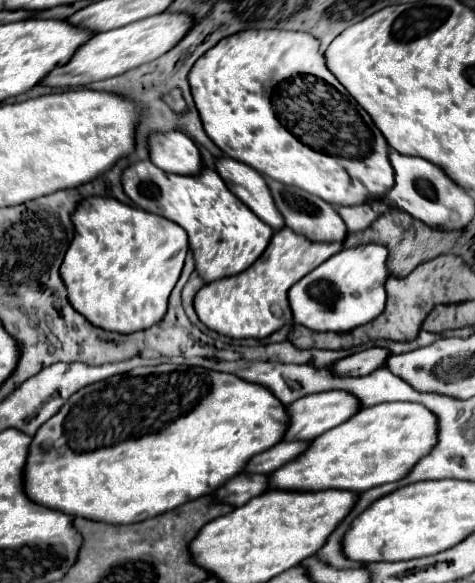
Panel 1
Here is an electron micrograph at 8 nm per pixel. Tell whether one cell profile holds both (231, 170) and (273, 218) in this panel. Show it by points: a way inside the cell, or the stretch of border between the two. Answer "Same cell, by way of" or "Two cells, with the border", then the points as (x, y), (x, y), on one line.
Same cell, by way of (255, 191)

